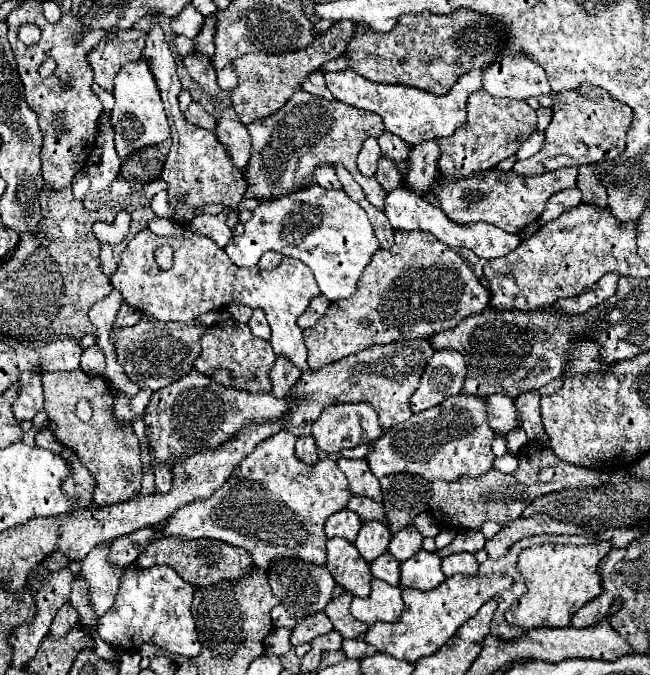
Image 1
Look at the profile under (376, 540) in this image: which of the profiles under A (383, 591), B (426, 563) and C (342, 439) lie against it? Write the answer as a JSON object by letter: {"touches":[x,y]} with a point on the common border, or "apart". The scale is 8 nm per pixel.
{"A":"apart","B":"apart","C":"apart"}

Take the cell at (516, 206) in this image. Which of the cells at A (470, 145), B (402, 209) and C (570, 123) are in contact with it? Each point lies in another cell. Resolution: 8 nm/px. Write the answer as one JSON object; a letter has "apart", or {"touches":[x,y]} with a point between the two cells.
{"A":{"touches":[466,177]},"B":{"touches":[475,222]},"C":{"touches":[541,173]}}

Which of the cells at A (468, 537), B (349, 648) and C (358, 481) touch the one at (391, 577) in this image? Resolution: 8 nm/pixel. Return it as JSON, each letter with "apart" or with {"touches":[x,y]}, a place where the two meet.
{"A":"apart","B":"apart","C":"apart"}

